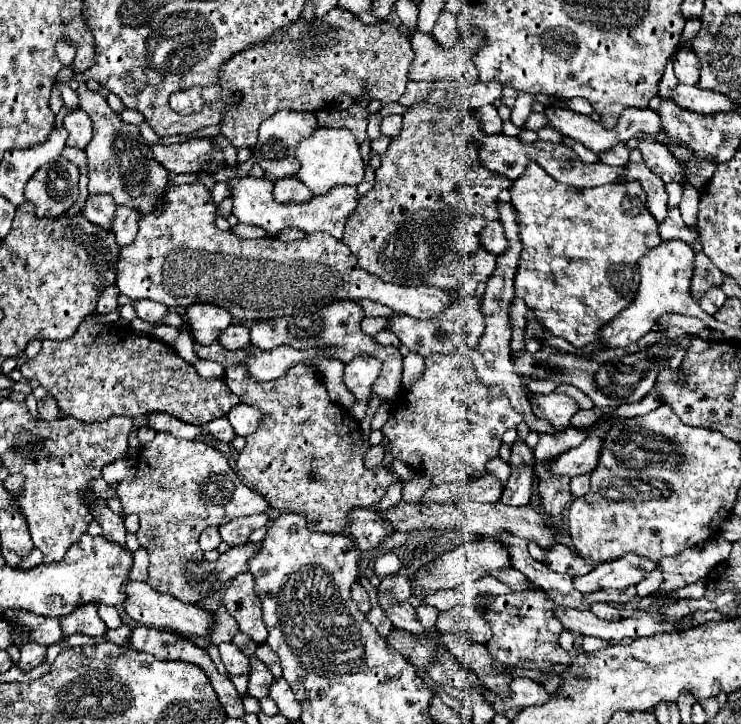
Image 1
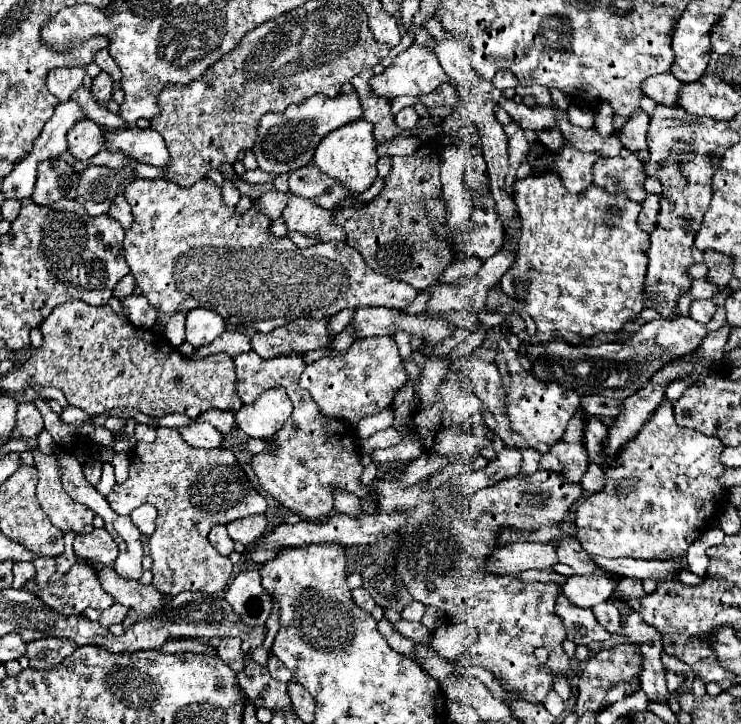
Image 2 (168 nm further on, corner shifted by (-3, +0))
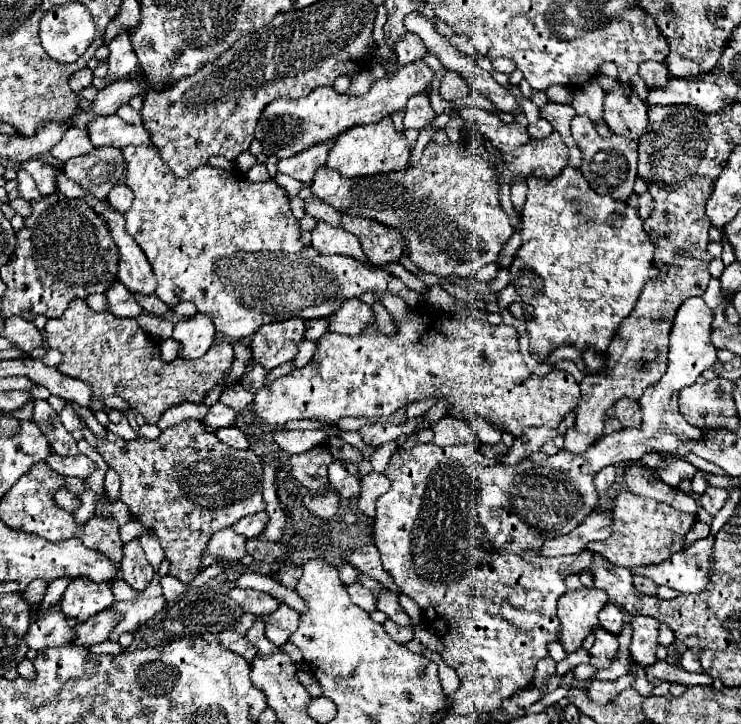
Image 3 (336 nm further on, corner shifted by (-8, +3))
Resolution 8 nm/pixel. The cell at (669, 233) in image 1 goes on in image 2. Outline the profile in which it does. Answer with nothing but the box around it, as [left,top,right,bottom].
[639,195,661,233]

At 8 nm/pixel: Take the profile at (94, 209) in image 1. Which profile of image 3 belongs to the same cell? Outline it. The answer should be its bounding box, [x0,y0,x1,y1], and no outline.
[64,148,124,198]

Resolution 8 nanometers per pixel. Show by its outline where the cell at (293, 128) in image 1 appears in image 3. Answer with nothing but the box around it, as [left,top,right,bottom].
[256,60,434,158]

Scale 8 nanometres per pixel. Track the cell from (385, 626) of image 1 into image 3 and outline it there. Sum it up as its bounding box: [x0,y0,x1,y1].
[384,620,412,644]

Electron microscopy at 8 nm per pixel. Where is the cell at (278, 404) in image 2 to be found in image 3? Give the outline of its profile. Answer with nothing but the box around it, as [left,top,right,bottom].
[256,306,580,438]

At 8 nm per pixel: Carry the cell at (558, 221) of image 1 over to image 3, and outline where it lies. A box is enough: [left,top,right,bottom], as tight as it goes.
[500,166,658,364]

